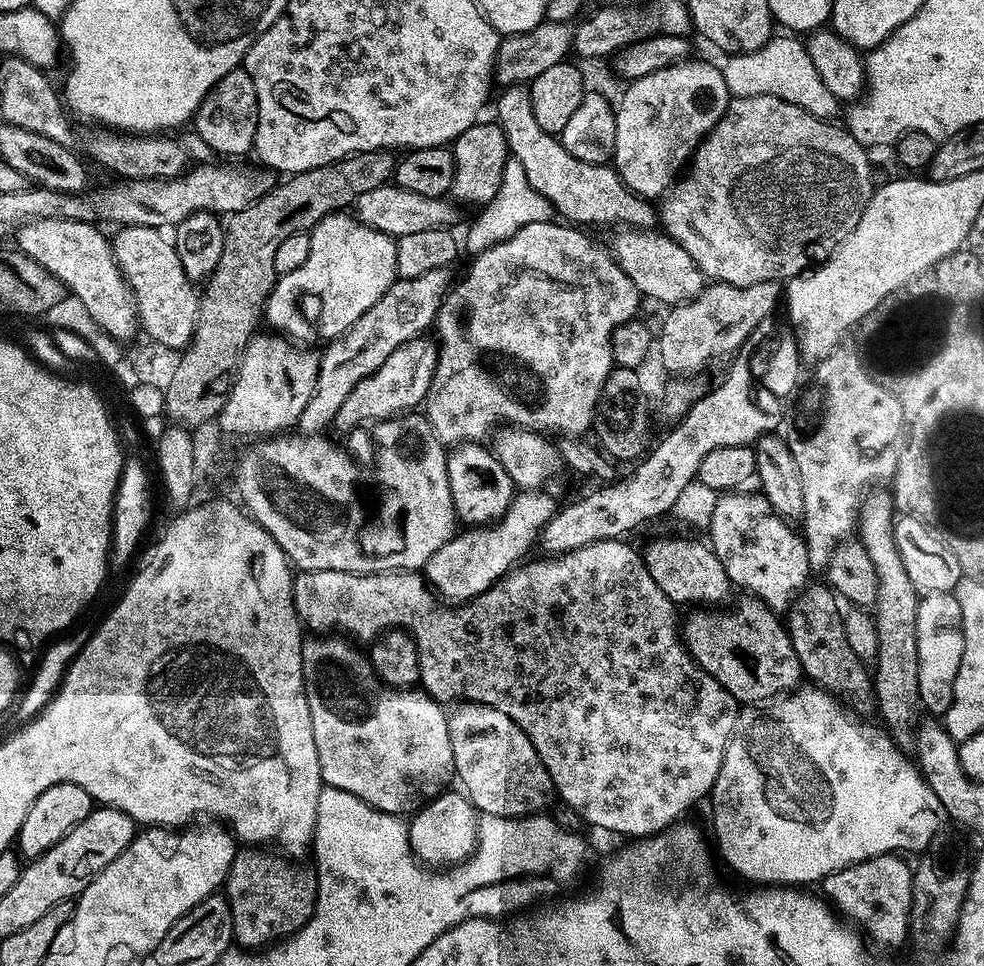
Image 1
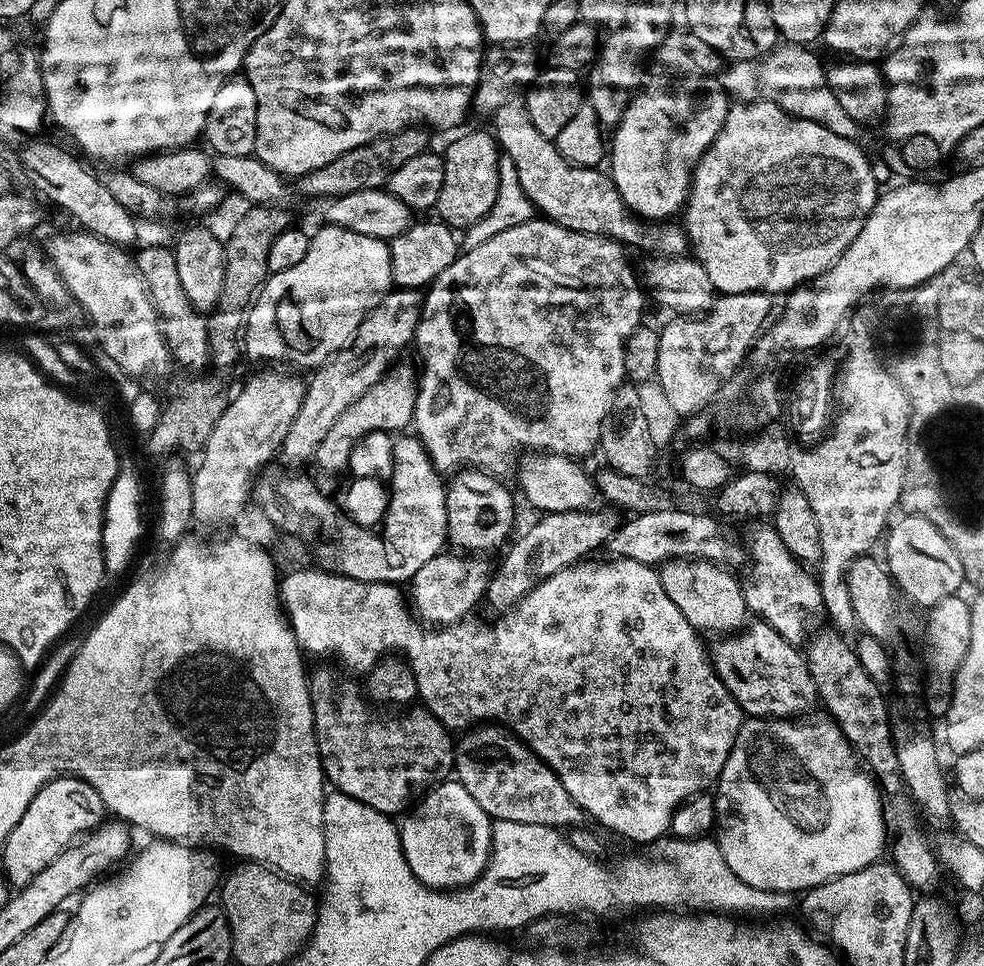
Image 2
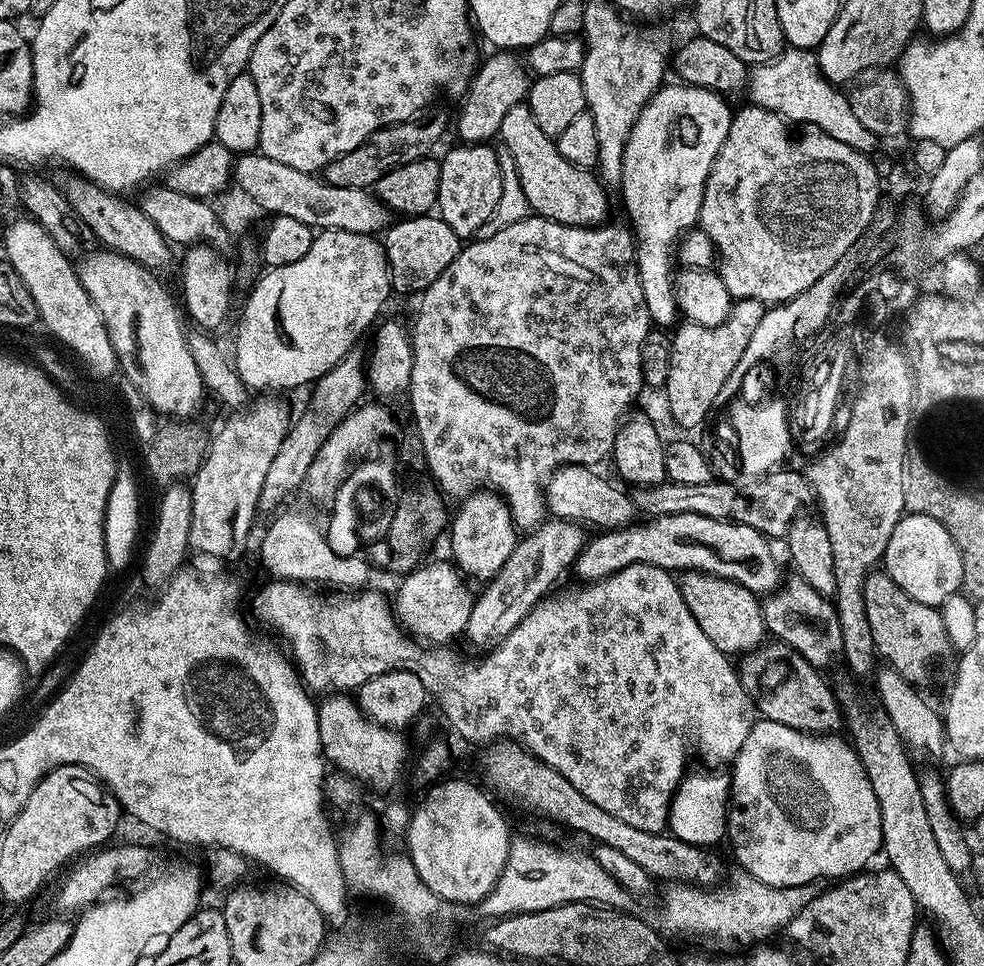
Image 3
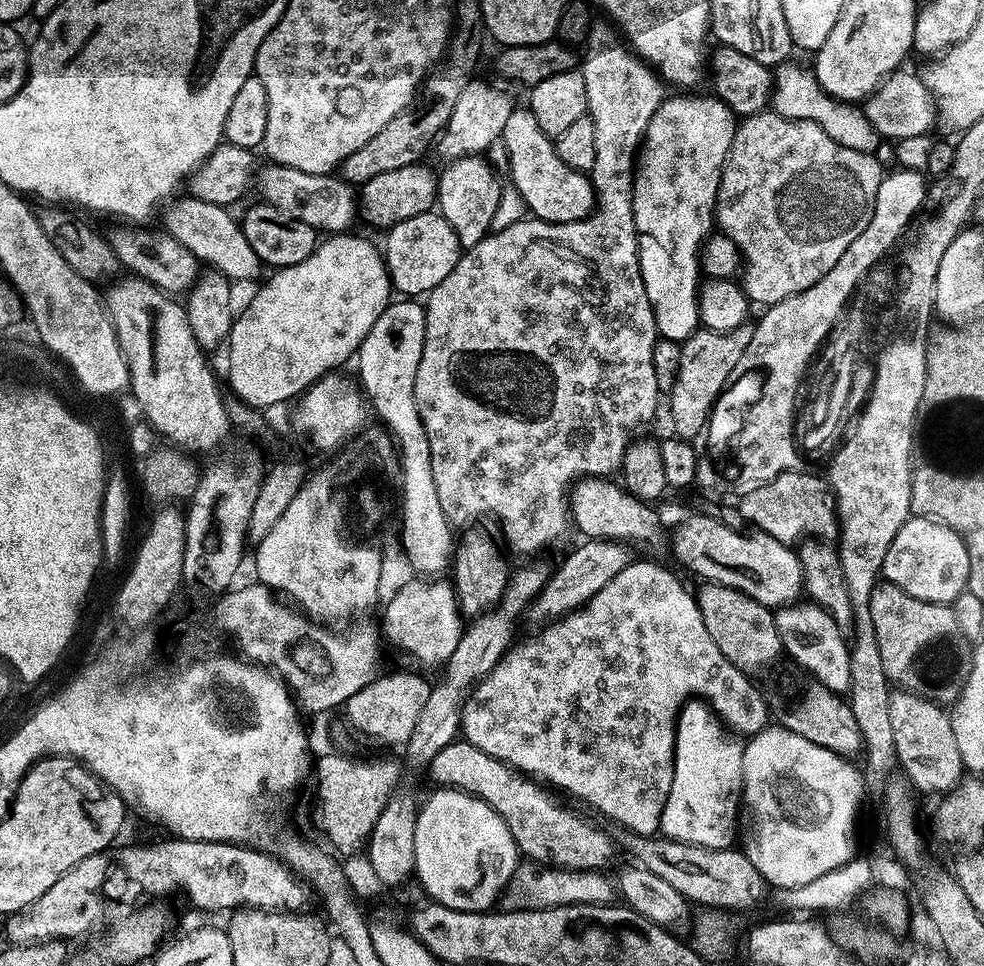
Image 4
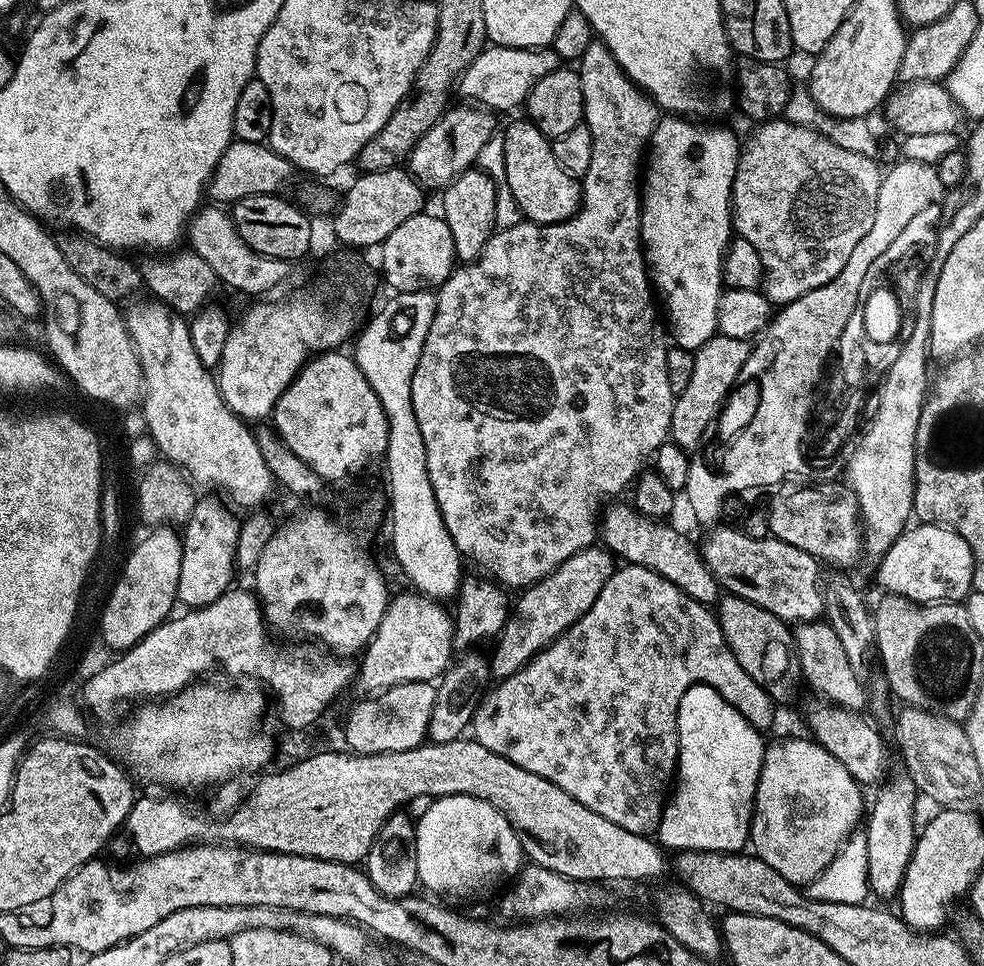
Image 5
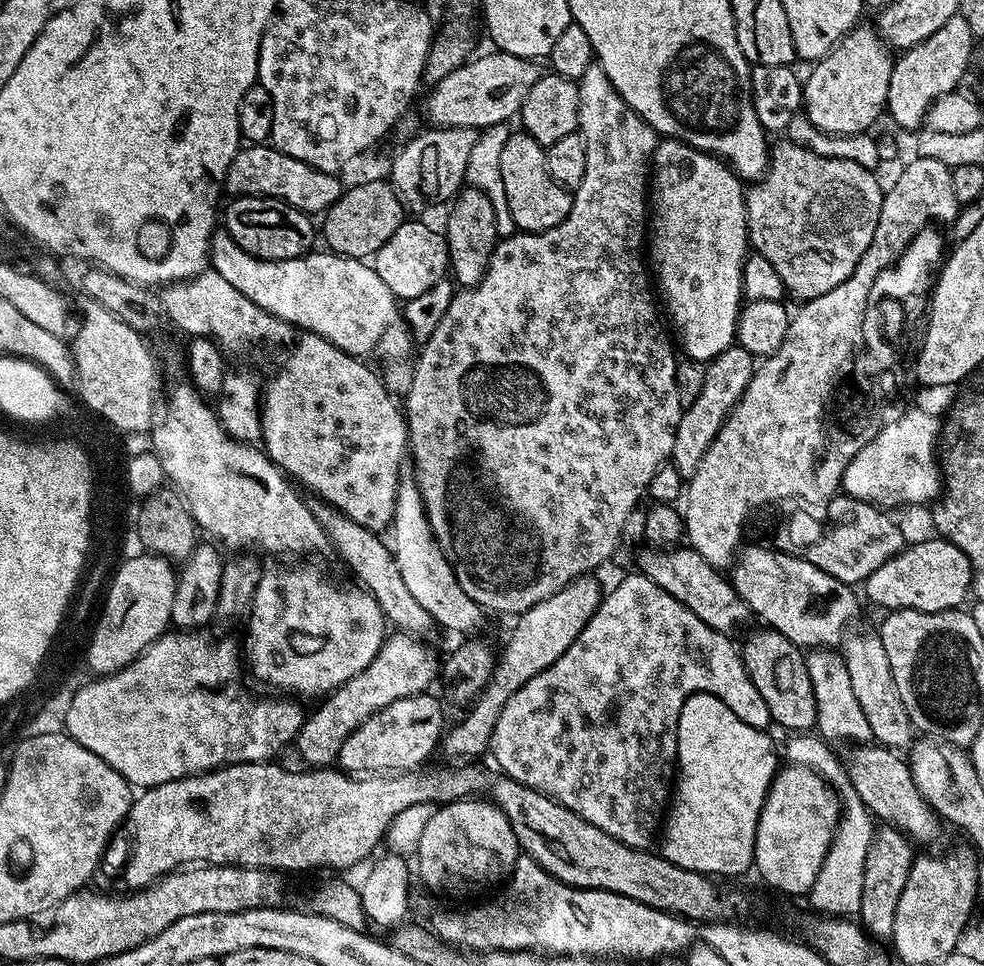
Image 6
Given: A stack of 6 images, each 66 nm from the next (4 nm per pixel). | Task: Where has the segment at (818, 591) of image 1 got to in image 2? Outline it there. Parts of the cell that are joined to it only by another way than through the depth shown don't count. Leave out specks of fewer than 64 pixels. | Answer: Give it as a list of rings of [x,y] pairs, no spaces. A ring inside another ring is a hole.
[[[825,628],[825,632],[818,633],[813,640],[811,637],[806,644],[808,669],[814,678],[819,703],[828,707],[827,715],[840,727],[853,753],[863,763],[864,760],[868,763],[867,771],[874,777],[881,793],[903,793],[905,785],[895,754],[895,742],[892,740],[888,704],[881,695],[882,688],[866,674],[859,658],[856,657],[855,649],[847,644],[849,641],[835,628]]]

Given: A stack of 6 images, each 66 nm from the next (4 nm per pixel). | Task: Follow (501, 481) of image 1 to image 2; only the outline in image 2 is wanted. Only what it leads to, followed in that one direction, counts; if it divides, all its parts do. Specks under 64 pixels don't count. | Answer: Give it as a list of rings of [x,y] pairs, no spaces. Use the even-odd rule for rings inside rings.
[[[471,466],[457,471],[446,484],[447,543],[468,554],[484,554],[513,535],[516,504],[506,485],[488,472]],[[453,479],[453,480],[452,480]],[[452,480],[452,481],[451,481]],[[512,532],[512,533],[511,533]],[[509,535],[509,536],[508,536]],[[508,536],[508,537],[507,537]],[[465,548],[465,549],[464,549]]]

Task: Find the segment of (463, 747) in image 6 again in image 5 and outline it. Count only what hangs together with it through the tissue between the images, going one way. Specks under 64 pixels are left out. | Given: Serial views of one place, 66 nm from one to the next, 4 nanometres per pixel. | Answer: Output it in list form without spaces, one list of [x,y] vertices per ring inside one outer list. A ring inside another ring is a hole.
[[[603,547],[584,548],[539,583],[521,591],[520,601],[517,604],[515,601],[514,607],[509,611],[508,621],[504,623],[500,635],[495,637],[496,649],[490,655],[491,675],[500,682],[508,676],[516,675],[565,630],[574,626],[574,622],[578,622],[582,614],[589,612],[604,588],[604,583],[612,576],[612,560],[614,561],[613,553]]]

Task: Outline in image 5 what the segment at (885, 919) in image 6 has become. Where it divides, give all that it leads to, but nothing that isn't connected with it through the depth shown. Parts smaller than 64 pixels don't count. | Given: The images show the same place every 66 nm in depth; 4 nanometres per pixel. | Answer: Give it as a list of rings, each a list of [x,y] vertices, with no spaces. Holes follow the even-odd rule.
[[[907,776],[900,778],[889,777],[877,789],[878,796],[872,806],[870,814],[866,816],[864,837],[867,842],[867,880],[871,895],[882,900],[895,899],[901,885],[904,883],[905,870],[908,868],[916,846],[918,835],[917,825],[914,826],[914,808],[918,793],[914,782]]]

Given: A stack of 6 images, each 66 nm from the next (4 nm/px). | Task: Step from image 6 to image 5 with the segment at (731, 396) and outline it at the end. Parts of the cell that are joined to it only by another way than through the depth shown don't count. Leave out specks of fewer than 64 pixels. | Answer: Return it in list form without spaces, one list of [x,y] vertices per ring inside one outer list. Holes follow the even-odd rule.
[[[715,335],[702,347],[697,348],[693,358],[693,373],[686,390],[675,397],[668,431],[671,443],[683,450],[692,450],[692,447],[704,436],[704,431],[716,420],[724,399],[732,392],[736,380],[740,376],[742,366],[746,362],[750,351],[749,341],[730,338],[729,336]]]

